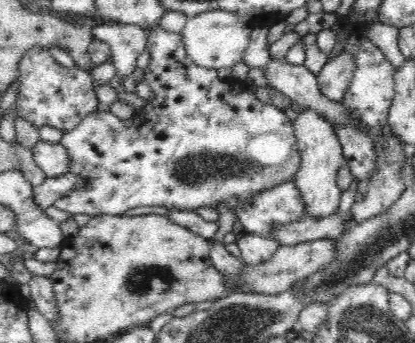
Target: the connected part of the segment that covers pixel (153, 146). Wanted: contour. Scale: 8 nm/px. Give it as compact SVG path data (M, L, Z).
M154 26L148 29L147 49L150 53L151 60L149 65L144 69L144 81L151 87L153 93L155 93L155 97L149 99L146 105L138 110L132 119L122 121L110 111L99 112L99 110L96 110L90 113L90 115L87 115L75 129L64 132L62 135L61 144L65 147L70 157L68 173L82 177L86 181L86 184L81 186L80 189L73 188L63 197L58 197L54 203L57 209L67 211L71 217L73 215L79 215L79 213L83 213L83 215L86 213L91 217L93 215L121 215L127 209L141 207L141 205L159 205L159 207L167 207L171 210L197 209L198 207L217 208L219 205L228 205L230 209L237 211L237 207L241 203L245 203L247 199L255 197L257 193L294 179L295 173L299 169L301 154L299 153L296 135L294 134L294 124L286 117L284 110L273 106L273 104L266 104L259 101L259 98L254 96L254 92L249 89L246 82L241 83L235 79L220 80L217 77L216 69L205 68L195 64L187 56L182 34L180 33L169 32L163 30L163 28L159 28L159 26Z

